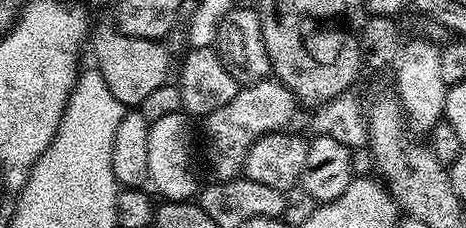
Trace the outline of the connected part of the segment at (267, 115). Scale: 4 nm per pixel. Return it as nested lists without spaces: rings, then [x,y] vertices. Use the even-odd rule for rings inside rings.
[[[267,80],[243,85],[224,108],[216,108],[216,112],[205,115],[206,162],[214,169],[213,177],[218,180],[239,177],[251,148],[261,138],[285,131],[297,110],[300,110],[300,103],[294,93],[277,80]]]

